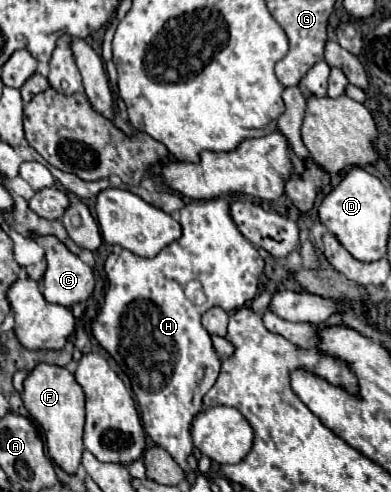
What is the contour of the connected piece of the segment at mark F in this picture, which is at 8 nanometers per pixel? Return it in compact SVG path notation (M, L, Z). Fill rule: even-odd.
M39 363L25 379L23 405L29 409L31 417L41 425L47 451L51 459L67 473L75 473L81 463L83 453L83 423L85 423L85 393L77 385L75 375L59 365Z

